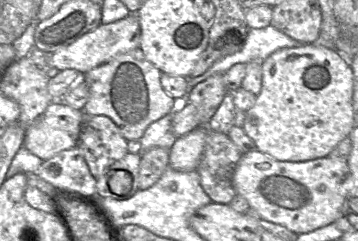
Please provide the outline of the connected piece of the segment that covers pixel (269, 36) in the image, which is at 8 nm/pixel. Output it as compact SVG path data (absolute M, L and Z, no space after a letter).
M269 25L267 27L260 28L260 29L249 29L247 32L247 37L246 37L244 46L240 51L216 61L202 75L195 78L188 78L188 93L193 87L198 85L199 83L204 82L206 79L208 79L209 77L215 74L225 73L233 65L247 64L251 62L261 63L268 56L270 56L272 53L274 53L277 50L284 49L284 48L298 47L299 45L305 45L305 44L300 44L298 41L288 37L287 35L277 30L272 25Z

